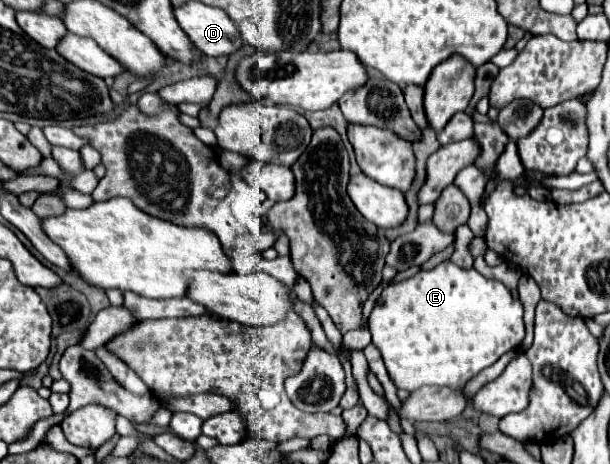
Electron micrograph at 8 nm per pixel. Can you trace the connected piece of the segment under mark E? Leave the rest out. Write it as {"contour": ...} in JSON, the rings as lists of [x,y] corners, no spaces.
{"contour":[[[443,261],[431,271],[419,271],[409,279],[389,285],[369,315],[369,331],[383,355],[389,377],[397,389],[405,391],[417,391],[423,385],[463,387],[501,355],[517,349],[525,339],[521,301],[513,299],[501,281],[487,279],[475,269],[465,271],[451,261]]]}

